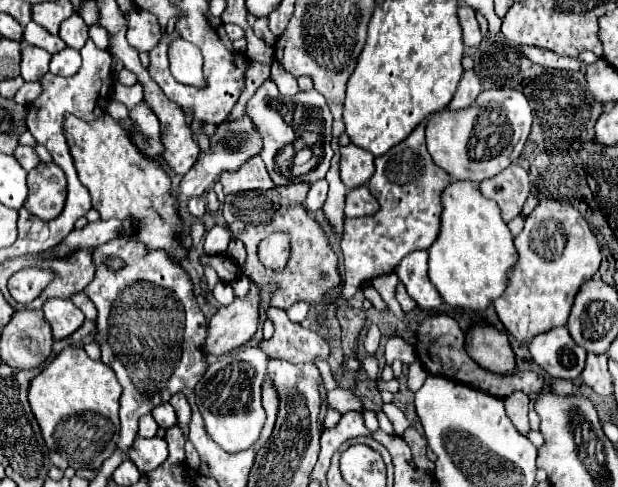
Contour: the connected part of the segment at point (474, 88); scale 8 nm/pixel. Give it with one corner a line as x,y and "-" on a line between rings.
467,70
457,86
457,92
453,96
453,100
449,102
447,108
457,110
457,108
465,108
471,106
471,102
477,98
477,94
481,92
481,82
477,78
477,74
473,70

